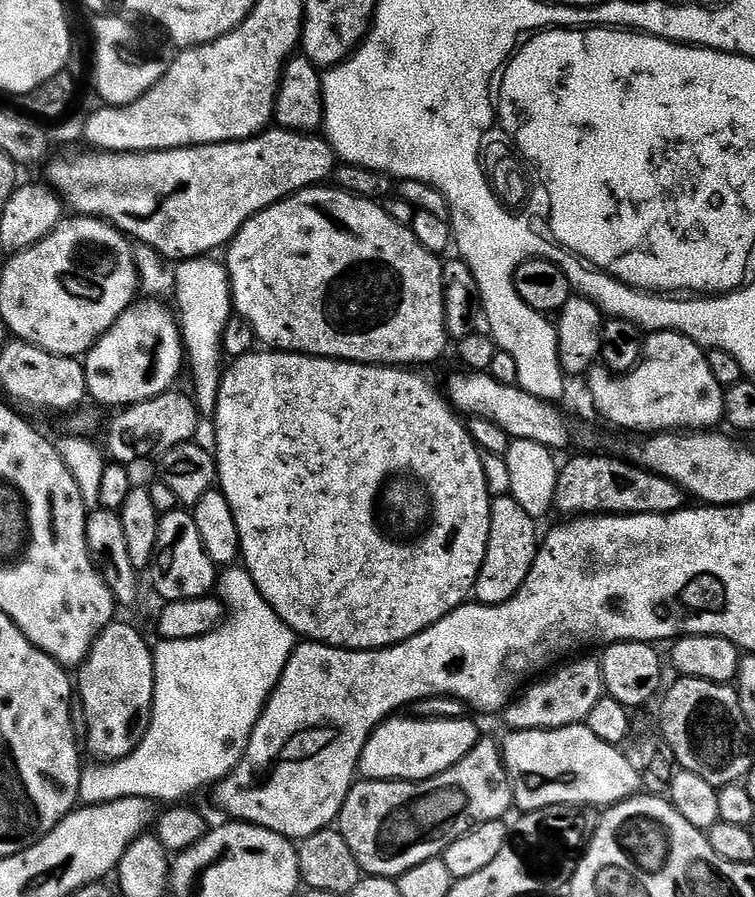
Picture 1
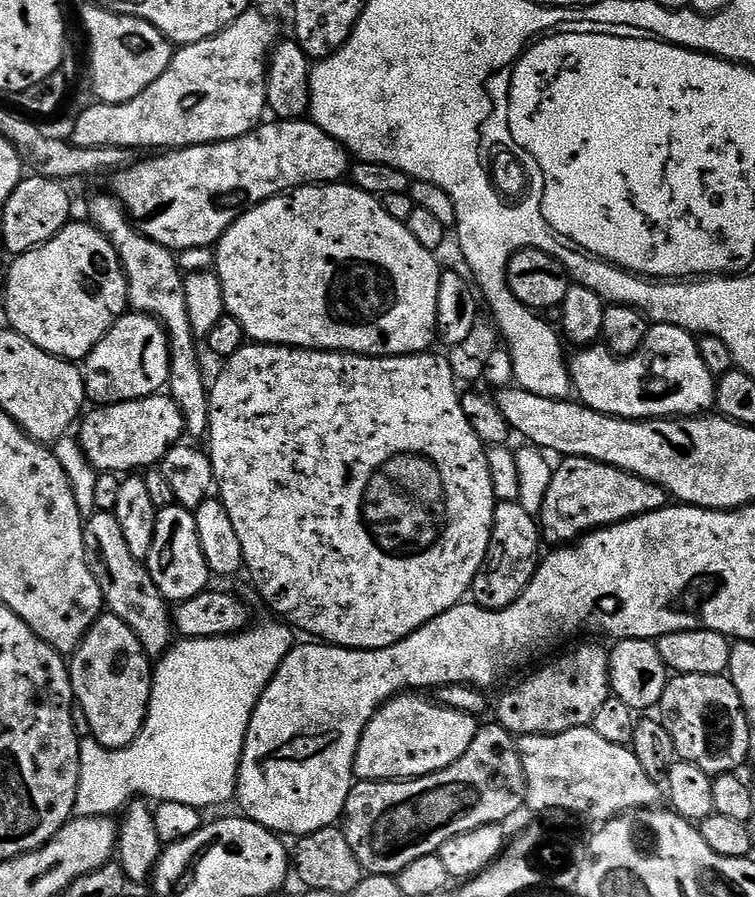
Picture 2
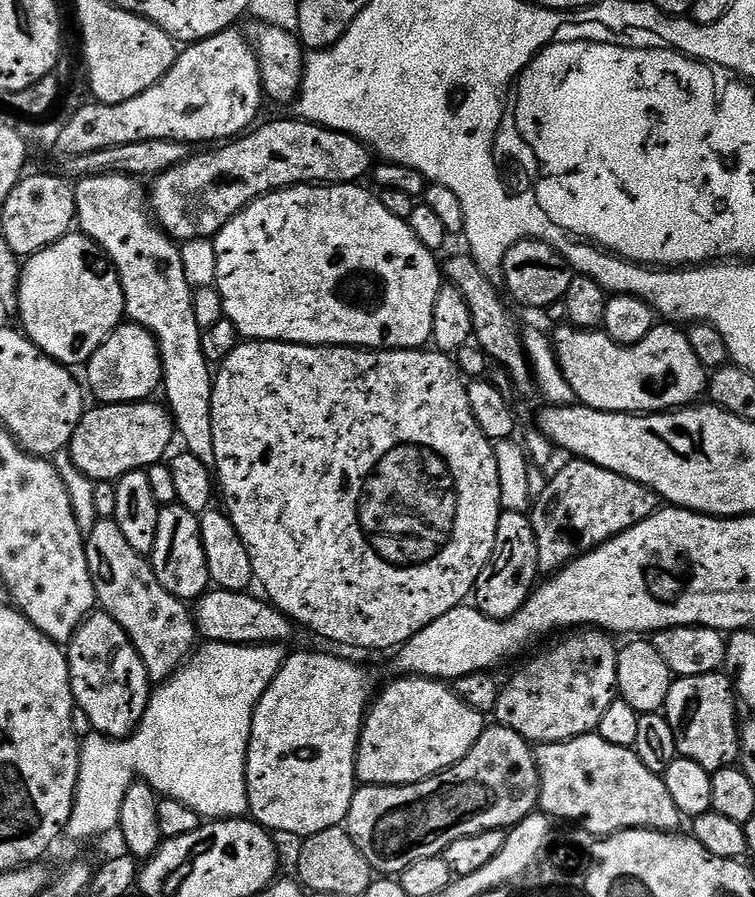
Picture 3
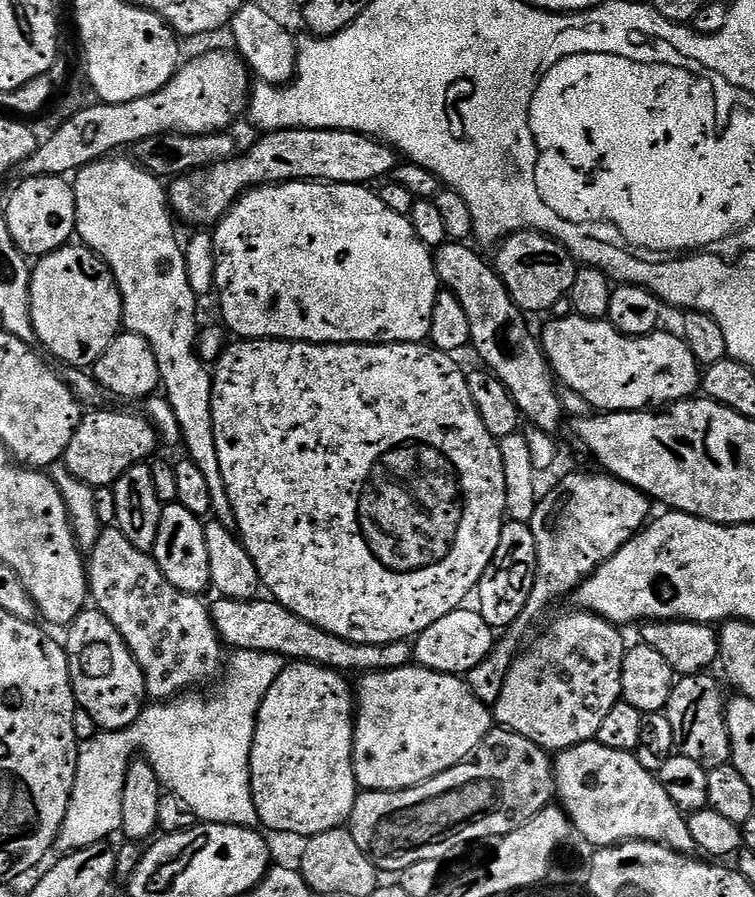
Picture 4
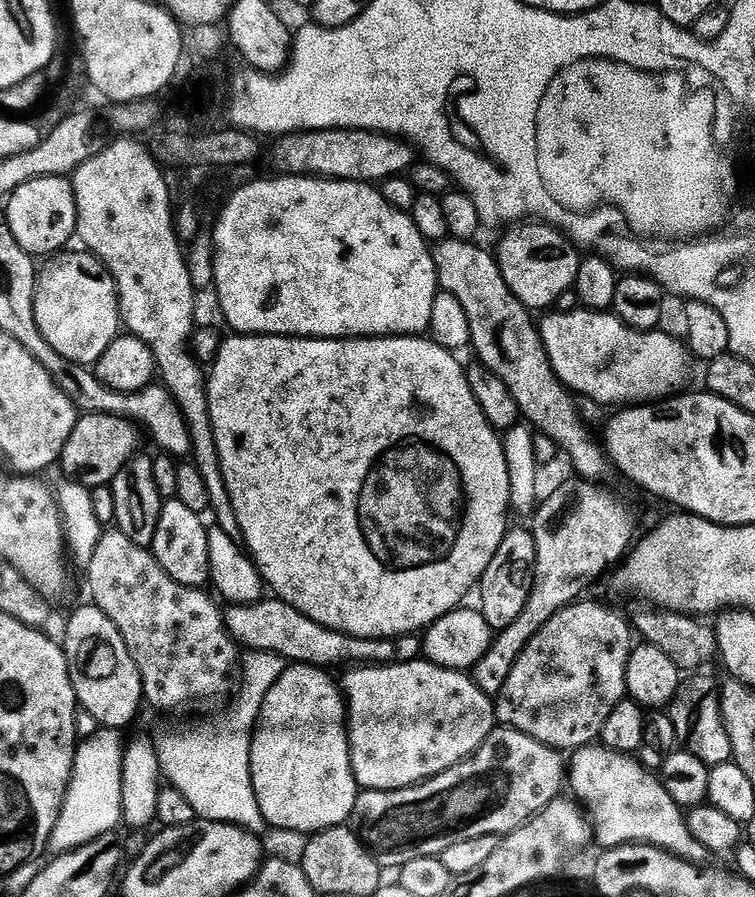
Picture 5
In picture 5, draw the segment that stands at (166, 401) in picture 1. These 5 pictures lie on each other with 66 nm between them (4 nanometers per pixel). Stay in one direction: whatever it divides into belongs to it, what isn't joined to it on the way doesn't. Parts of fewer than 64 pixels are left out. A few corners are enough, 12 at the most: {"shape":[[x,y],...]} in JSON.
{"shape":[[81,415],[59,471],[89,490],[137,455],[137,425]]}

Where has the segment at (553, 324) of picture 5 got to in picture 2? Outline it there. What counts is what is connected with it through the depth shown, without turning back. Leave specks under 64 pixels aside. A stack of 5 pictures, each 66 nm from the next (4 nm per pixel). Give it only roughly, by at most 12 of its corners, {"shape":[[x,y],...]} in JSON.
{"shape":[[652,324],[615,356],[584,346],[579,403],[623,420],[691,418],[716,403],[697,337]]}

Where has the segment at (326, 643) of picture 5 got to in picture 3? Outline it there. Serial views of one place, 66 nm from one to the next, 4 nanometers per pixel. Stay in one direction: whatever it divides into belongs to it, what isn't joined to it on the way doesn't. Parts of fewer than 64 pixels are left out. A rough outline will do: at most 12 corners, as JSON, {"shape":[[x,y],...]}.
{"shape":[[217,587],[194,604],[199,639],[283,645],[292,621],[251,591]]}

